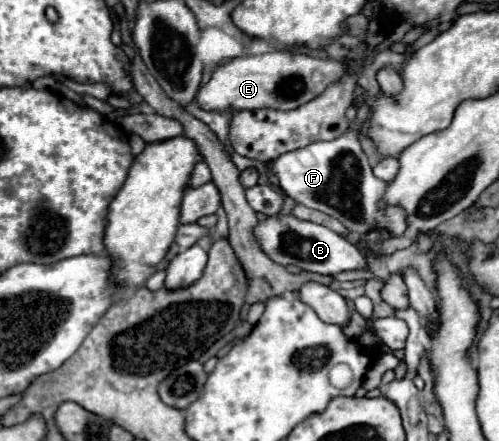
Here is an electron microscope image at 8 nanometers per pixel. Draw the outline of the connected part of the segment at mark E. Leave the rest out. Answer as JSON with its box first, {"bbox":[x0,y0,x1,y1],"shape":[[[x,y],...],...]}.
{"bbox":[194,52,346,114],"shape":[[[268,52],[260,56],[238,56],[220,64],[208,84],[198,86],[194,104],[206,112],[234,114],[240,110],[294,110],[314,100],[324,92],[324,88],[346,74],[346,66],[336,60],[320,60],[308,54],[294,52]]]}

